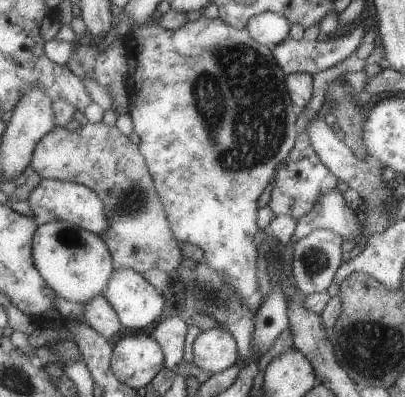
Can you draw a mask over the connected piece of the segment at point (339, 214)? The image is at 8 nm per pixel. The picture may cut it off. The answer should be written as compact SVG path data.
M336 186L318 196L318 202L303 216L296 219L292 242L310 234L312 230L326 229L338 234L343 240L354 240L360 244L362 225L359 213L351 211L344 202L342 192Z

